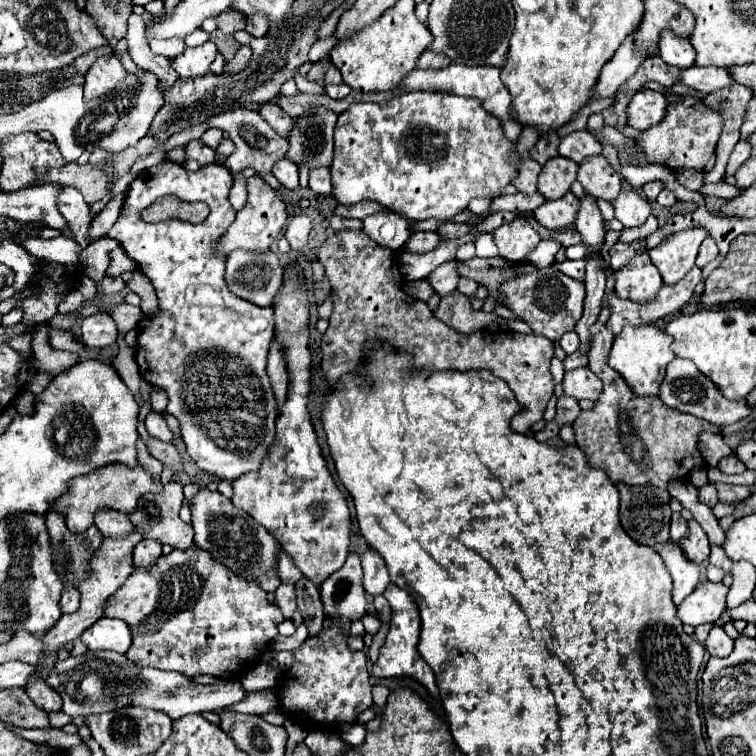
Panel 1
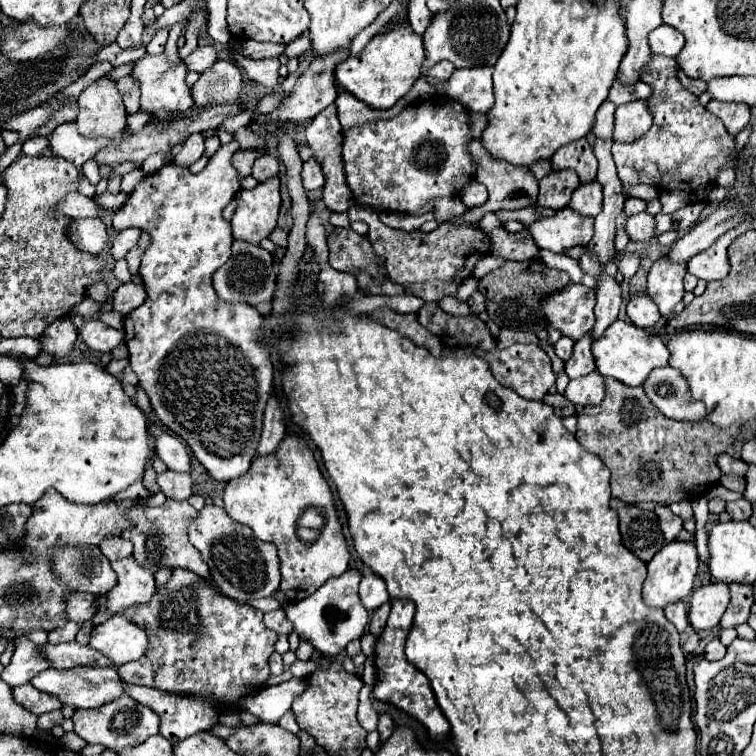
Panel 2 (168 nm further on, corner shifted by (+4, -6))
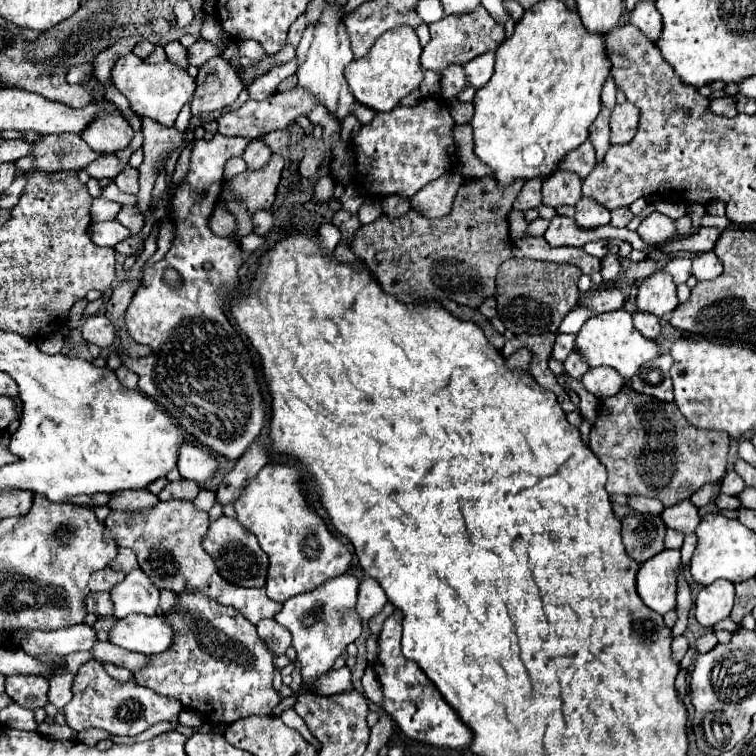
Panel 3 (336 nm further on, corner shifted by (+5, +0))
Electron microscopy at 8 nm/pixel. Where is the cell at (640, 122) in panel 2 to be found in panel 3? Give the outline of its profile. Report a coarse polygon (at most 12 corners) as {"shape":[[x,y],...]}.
{"shape":[[616,105],[610,115],[610,143],[632,141],[638,109]]}

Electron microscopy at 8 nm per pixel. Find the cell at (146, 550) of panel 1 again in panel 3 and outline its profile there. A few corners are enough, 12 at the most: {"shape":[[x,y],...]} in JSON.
{"shape":[[142,569],[112,591],[114,617],[158,615],[160,593]]}

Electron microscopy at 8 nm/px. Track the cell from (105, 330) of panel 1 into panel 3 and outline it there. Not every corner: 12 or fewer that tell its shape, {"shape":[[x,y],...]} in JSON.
{"shape":[[92,315],[82,325],[86,343],[110,347],[114,325],[106,315]]}

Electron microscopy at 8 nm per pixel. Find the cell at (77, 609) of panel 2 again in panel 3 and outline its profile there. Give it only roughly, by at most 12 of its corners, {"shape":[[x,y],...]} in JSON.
{"shape":[[90,593],[86,611],[98,617],[114,613],[110,593]]}

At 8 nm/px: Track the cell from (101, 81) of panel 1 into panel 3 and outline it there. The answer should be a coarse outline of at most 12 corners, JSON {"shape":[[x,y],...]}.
{"shape":[[118,113],[98,117],[82,139],[100,155],[130,145],[134,131]]}

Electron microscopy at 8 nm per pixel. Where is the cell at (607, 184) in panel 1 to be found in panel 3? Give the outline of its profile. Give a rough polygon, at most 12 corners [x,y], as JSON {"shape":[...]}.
{"shape":[[582,197],[576,205],[576,225],[596,229],[610,223],[610,211]]}

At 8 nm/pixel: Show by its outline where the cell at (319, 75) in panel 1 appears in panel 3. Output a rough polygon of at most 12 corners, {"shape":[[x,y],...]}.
{"shape":[[306,89],[246,101],[218,119],[218,133],[258,139],[316,105]]}

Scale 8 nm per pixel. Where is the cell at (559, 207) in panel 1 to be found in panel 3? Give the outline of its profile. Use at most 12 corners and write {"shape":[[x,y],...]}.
{"shape":[[554,217],[544,239],[552,247],[582,247],[598,239],[622,239],[646,251],[636,231],[604,225],[578,229],[570,217]]}

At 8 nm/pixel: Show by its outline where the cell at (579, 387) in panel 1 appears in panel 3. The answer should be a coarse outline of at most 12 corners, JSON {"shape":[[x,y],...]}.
{"shape":[[612,367],[590,369],[582,383],[598,399],[626,385]]}

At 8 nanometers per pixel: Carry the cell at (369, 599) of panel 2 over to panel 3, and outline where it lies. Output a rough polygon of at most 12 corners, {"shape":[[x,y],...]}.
{"shape":[[372,577],[358,587],[356,613],[370,621],[388,599]]}

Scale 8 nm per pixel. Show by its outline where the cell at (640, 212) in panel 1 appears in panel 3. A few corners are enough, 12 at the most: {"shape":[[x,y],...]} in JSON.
{"shape":[[648,215],[638,227],[644,243],[662,245],[680,237],[674,221]]}

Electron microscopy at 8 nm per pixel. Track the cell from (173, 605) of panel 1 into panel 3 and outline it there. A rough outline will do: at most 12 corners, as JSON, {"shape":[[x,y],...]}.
{"shape":[[184,593],[174,649],[134,673],[212,723],[270,715],[274,655],[238,611]]}

